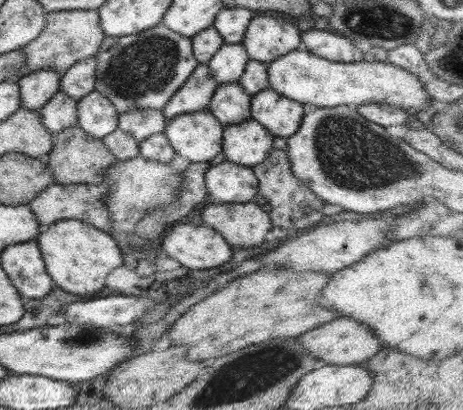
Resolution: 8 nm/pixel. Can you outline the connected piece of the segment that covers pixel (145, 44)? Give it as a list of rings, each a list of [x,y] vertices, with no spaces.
[[[163,24],[126,36],[105,35],[94,57],[96,58],[95,91],[100,92],[104,98],[108,98],[110,104],[116,108],[119,114],[131,112],[136,108],[162,110],[168,100],[174,96],[174,92],[186,82],[186,79],[194,73],[194,68],[199,64],[193,55],[191,39],[170,30]]]

